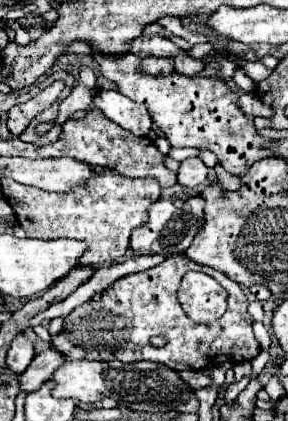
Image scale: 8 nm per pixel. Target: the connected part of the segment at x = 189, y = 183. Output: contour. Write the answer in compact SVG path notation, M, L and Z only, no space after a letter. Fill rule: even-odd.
M187 158L181 162L179 174L177 174L177 180L181 186L195 188L195 186L203 184L205 178L207 178L207 166L203 164L201 158Z

